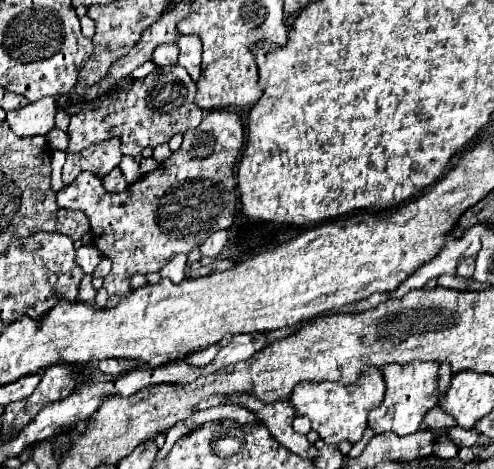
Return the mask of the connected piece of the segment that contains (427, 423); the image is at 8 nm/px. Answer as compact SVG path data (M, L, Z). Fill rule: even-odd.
M435 406L429 414L425 414L425 420L423 420L423 426L421 428L435 430L435 428L447 428L447 426L455 426L455 420L449 418L449 414L445 414L443 410L439 410Z

